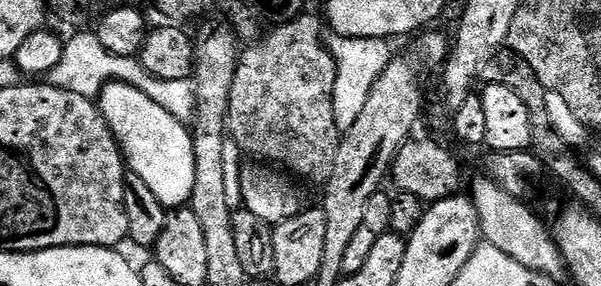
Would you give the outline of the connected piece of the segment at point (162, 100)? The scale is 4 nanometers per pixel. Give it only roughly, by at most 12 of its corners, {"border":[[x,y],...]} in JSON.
{"border":[[94,31],[47,74],[60,90],[93,99],[125,81],[180,121],[196,116],[191,80],[150,75],[108,51]]}

